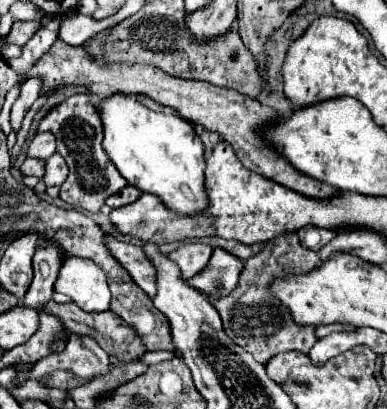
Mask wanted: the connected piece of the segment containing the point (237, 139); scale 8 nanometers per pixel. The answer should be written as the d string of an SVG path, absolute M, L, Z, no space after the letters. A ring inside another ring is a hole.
M56 40L50 50L34 64L34 68L28 72L28 76L40 76L42 78L42 92L46 90L54 90L62 84L82 84L86 86L90 92L98 94L100 98L106 98L106 96L112 96L116 92L124 92L124 94L146 94L150 96L152 100L156 100L158 104L162 106L170 106L174 110L178 110L178 114L188 120L188 122L194 122L194 124L200 124L208 130L216 130L220 132L222 140L226 140L236 156L240 158L240 162L256 172L256 174L262 174L290 190L296 190L304 196L312 196L312 198L328 198L332 196L334 192L338 192L336 188L320 182L320 180L314 180L314 178L308 178L304 174L300 174L298 170L294 170L284 158L280 158L278 154L272 152L270 146L266 146L256 130L260 126L264 126L266 122L274 120L278 114L260 104L256 98L250 98L250 96L244 96L236 90L228 90L228 88L216 88L214 84L208 84L208 82L200 82L200 80L176 80L176 76L168 76L166 72L160 72L160 68L154 68L154 66L148 66L148 64L110 64L110 66L104 66L104 64L96 64L90 60L90 56L78 48L78 46L70 46L66 44L64 40Z

